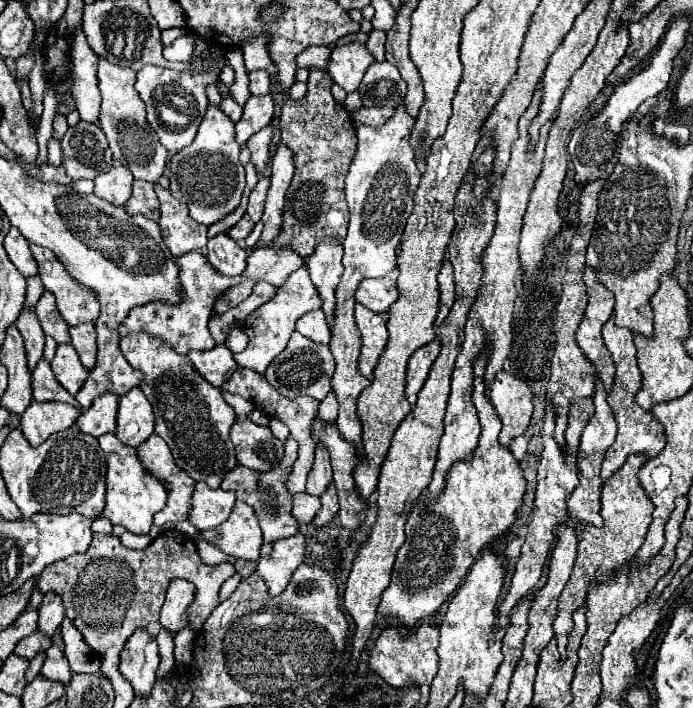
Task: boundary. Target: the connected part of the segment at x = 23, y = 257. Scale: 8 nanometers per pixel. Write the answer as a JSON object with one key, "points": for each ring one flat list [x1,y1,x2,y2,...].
{"points":[[15,227,9,229,9,233,5,237,5,251,7,251,11,263,17,267,19,273,23,273,25,277,37,275,37,263,29,251,27,239,23,239,19,229,15,229]]}

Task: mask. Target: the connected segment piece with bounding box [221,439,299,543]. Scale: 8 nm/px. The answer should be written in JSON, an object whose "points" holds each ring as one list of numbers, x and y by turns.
{"points":[[287,439,285,443,285,455,283,455,283,461,263,473,263,471,253,471,253,469,247,469,243,465,237,465,233,471,229,471,221,483,221,489,227,489,227,491,235,491,237,499,239,501,245,501,247,505,253,507,257,519,259,519,259,525,261,525,261,531,263,531,263,541,265,543,273,543,277,539,283,539,283,537,289,537,289,535,295,535,297,529,299,529,299,523,297,519,291,515,291,507,293,507,293,495,289,493,287,489,287,477,293,469,293,463,297,459,297,443,293,439]]}

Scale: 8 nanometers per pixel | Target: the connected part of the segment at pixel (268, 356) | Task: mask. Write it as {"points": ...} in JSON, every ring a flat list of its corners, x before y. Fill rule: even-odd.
{"points":[[301,267,295,273,291,273,289,279,285,281,285,285,281,285,277,289,277,293,271,301,267,301,265,305,261,305,259,309,255,309,253,313,247,315,243,329,249,335,249,343,247,343,245,351,235,355,237,365,253,369,257,373,265,373,267,365,285,349,291,333,295,331,295,321,301,315,305,315,307,311,313,311,313,309,319,309,319,307,321,307,321,299,319,299,319,293,309,279,307,267]]}

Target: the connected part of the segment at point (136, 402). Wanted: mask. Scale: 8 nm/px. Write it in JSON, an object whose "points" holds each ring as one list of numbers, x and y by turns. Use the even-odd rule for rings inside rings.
{"points":[[133,387,129,393,125,393,119,399,115,435,123,443,131,447,139,447,143,441,151,437,153,427,155,427,155,417,151,403,147,401,147,397,139,387]]}

